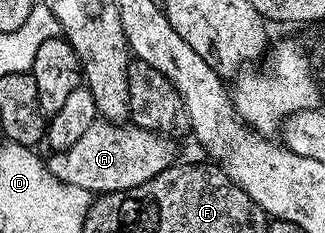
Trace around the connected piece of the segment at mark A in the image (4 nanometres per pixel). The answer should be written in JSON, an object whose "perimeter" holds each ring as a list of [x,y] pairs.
{"perimeter":[[[96,118],[92,125],[85,130],[81,138],[65,153],[51,154],[46,157],[47,169],[62,180],[65,184],[72,184],[83,188],[89,194],[102,194],[105,192],[120,192],[133,186],[141,186],[157,174],[168,171],[172,167],[170,135],[150,128],[138,128],[130,122],[116,122],[114,120]]]}

